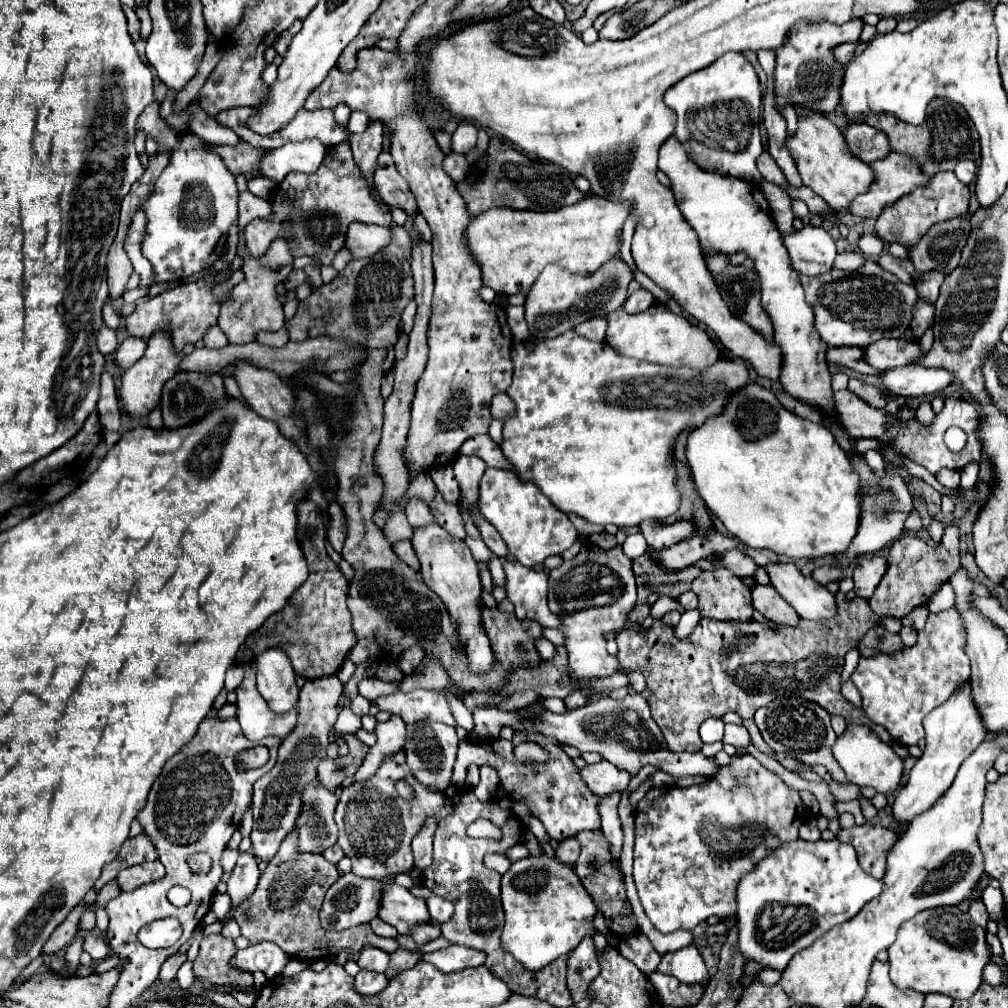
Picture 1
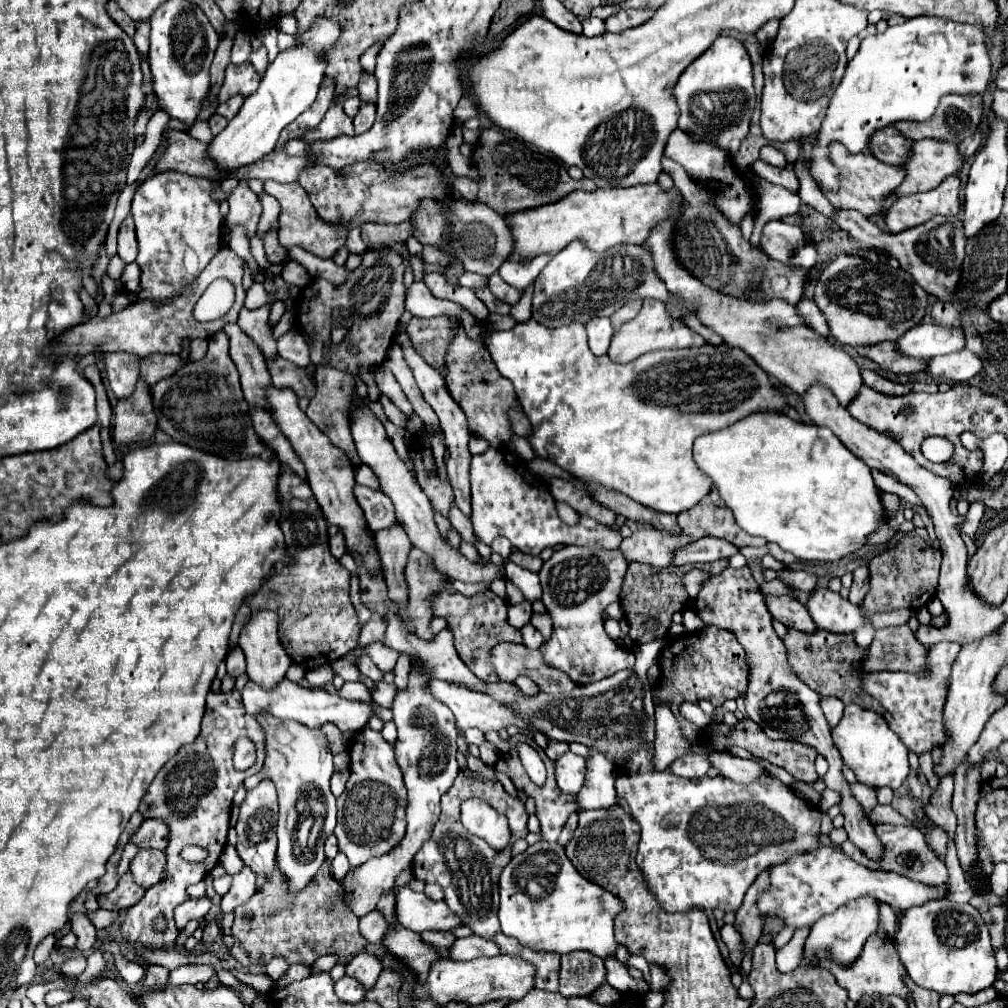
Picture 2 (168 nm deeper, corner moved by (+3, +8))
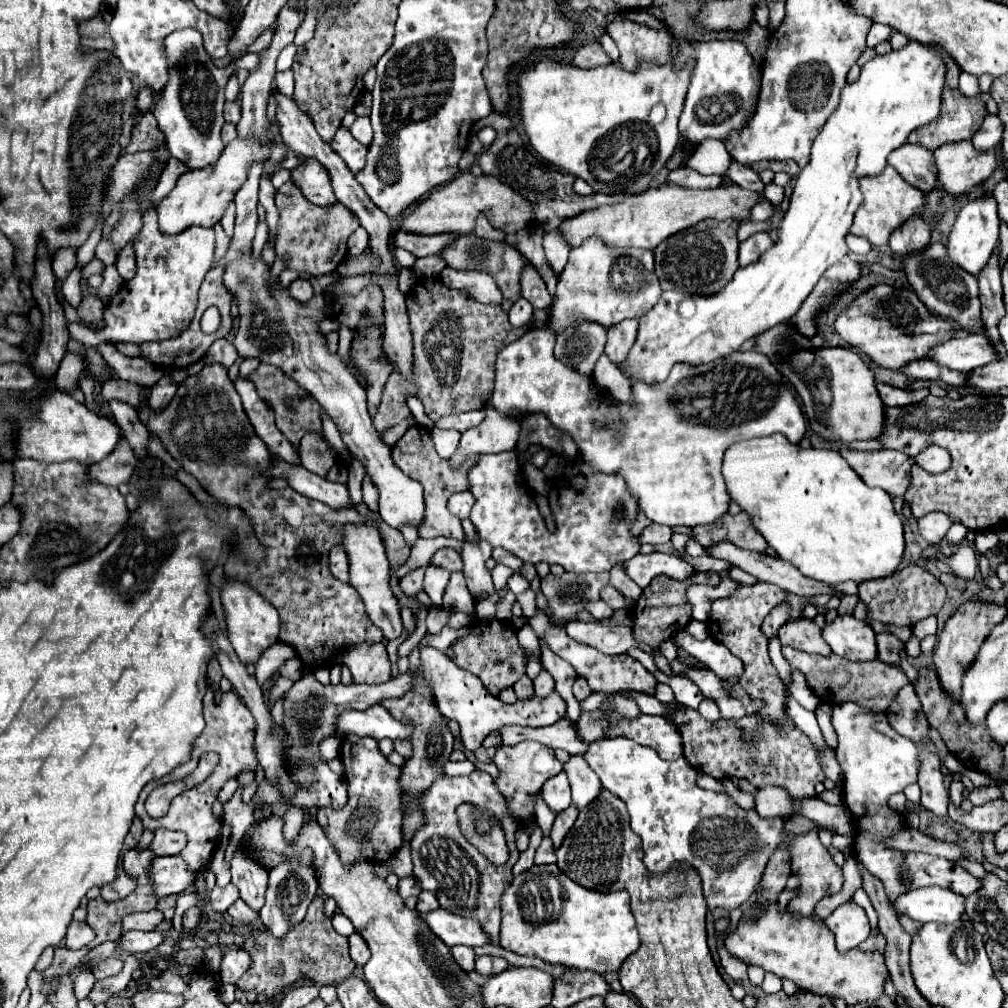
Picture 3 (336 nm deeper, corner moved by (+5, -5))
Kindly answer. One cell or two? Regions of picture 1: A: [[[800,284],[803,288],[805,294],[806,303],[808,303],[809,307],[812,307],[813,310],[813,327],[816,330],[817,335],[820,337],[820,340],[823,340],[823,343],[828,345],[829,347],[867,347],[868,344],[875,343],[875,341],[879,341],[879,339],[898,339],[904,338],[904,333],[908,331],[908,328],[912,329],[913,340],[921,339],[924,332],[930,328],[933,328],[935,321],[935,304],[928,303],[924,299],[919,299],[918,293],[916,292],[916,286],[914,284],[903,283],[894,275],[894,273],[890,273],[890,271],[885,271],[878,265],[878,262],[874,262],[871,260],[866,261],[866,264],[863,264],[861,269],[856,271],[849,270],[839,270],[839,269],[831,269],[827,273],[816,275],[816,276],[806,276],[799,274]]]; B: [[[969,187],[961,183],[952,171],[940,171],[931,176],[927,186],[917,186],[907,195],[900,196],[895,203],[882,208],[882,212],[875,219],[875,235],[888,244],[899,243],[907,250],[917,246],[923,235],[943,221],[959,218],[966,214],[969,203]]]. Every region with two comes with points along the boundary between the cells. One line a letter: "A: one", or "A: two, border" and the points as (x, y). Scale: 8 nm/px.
A: two, border (918, 298), (912, 305), (911, 319), (908, 322), (909, 327)
B: one

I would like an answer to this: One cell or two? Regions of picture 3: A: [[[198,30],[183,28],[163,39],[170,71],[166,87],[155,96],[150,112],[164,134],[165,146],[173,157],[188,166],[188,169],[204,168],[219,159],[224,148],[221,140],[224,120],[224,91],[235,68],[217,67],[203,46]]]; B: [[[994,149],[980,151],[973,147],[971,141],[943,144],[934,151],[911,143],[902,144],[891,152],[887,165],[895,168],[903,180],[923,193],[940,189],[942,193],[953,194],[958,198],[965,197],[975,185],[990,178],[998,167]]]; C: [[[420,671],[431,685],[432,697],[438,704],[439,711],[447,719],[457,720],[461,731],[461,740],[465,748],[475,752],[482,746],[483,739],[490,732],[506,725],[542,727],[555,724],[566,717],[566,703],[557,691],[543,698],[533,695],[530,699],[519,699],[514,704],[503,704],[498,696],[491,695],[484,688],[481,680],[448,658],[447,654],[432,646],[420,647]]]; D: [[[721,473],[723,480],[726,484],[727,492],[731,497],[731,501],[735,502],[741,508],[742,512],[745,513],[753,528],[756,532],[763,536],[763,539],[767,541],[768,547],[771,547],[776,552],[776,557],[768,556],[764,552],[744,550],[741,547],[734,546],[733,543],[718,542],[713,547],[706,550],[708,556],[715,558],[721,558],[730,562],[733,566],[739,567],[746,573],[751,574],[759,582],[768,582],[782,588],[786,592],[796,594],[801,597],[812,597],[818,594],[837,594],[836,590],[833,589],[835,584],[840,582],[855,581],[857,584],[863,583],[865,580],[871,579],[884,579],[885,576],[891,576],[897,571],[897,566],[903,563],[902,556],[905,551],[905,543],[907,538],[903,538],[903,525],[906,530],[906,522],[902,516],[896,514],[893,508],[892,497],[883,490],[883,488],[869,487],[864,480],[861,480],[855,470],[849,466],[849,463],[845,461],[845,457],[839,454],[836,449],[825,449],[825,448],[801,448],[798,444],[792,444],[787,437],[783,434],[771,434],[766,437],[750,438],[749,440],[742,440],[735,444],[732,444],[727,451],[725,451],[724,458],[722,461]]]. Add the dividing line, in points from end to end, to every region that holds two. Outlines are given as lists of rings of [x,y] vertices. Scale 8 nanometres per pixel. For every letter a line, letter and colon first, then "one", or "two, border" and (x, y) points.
A: one
B: two, border (934, 151), (933, 164), (938, 188)
C: one
D: two, border (776, 557), (792, 563), (804, 575), (813, 577), (832, 587)

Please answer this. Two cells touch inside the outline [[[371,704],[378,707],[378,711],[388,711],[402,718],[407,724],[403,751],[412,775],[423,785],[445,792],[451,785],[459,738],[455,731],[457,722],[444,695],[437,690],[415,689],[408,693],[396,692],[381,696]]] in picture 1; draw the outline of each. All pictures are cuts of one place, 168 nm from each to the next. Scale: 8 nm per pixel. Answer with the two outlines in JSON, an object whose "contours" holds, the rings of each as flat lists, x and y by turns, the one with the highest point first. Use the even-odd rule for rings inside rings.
{"contours":[[[415,689,408,693,391,693,373,700,371,704,378,707,378,711,399,715,406,724,431,721,457,727,448,700,437,690]],[[440,722,407,724,404,754,412,775,425,786,445,792,451,785,453,765,457,757,459,738,455,728]]]}

